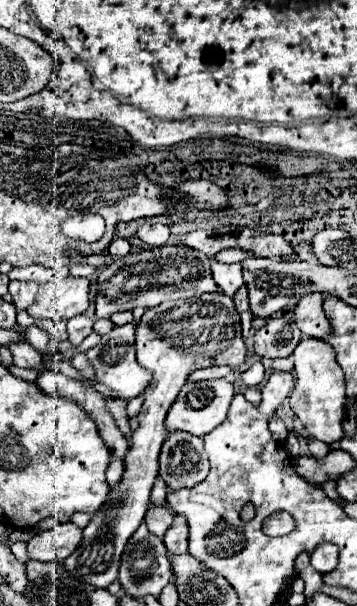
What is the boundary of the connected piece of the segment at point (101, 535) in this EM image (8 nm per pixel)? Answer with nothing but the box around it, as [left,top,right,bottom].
[64,292,246,588]

